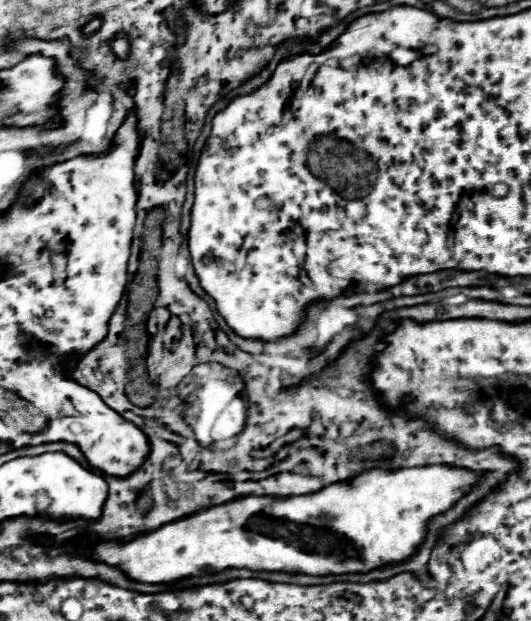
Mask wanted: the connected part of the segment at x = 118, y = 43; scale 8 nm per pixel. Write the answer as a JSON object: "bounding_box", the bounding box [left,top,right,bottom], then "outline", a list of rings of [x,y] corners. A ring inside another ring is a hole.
{"bounding_box":[112,34,130,58],"outline":[[[118,34],[112,42],[112,50],[118,58],[126,58],[128,52],[130,52],[130,44],[128,44],[128,38],[124,34]]]}

